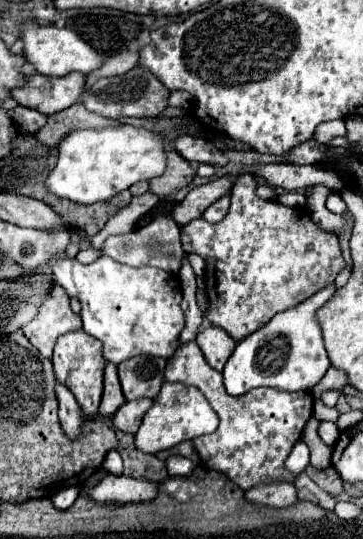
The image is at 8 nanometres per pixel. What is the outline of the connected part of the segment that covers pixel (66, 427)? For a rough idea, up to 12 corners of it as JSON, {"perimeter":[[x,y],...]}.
{"perimeter":[[59,381],[55,395],[59,419],[69,437],[81,435],[81,413],[75,397]]}

